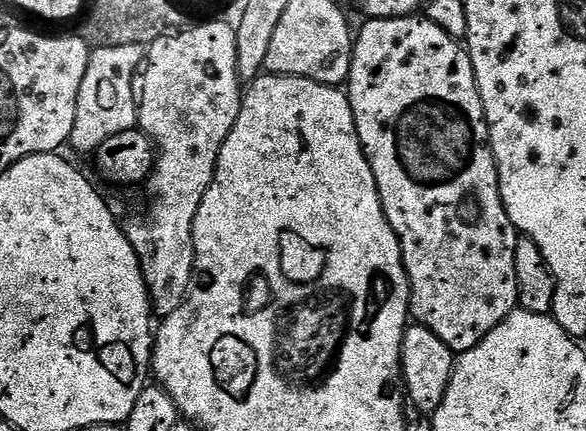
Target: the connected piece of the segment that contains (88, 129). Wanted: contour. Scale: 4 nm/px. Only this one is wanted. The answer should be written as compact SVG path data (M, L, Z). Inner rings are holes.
M142 45L94 46L90 50L87 77L83 77L83 89L79 89L75 129L71 129L68 141L70 148L93 153L99 145L103 145L103 141L107 141L107 137L115 137L115 133L131 131L138 126L139 103L135 98L135 80L146 59L147 51Z

